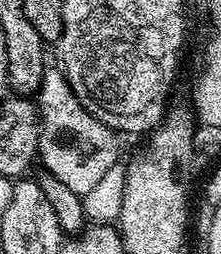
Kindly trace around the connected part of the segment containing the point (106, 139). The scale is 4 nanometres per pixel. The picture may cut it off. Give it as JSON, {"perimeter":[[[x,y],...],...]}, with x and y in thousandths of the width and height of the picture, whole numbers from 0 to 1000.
{"perimeter":[[[267,264],[204,268],[199,307],[172,370],[181,437],[181,598],[176,646],[199,646],[208,681],[276,720],[299,720],[317,752],[376,768],[462,709],[462,689],[498,673],[543,630],[543,571],[525,512],[480,500],[407,453],[317,343],[290,276]]]}

